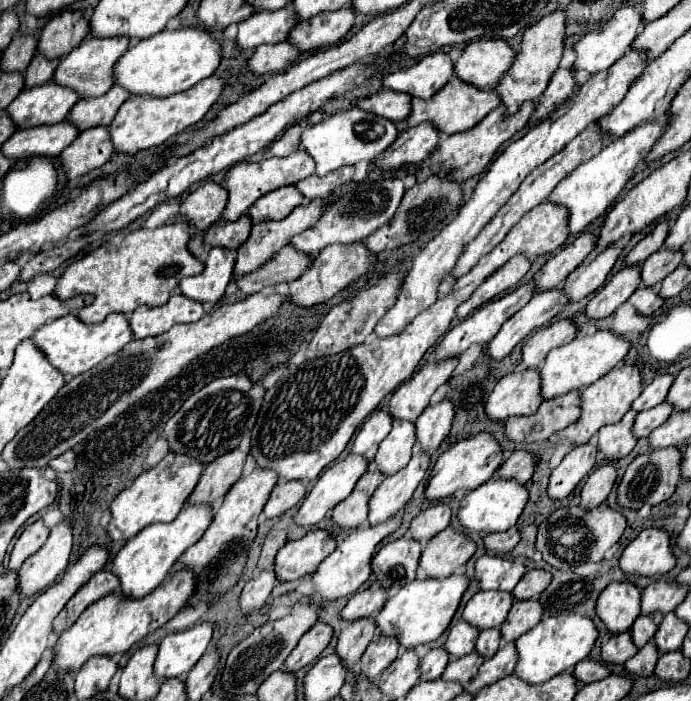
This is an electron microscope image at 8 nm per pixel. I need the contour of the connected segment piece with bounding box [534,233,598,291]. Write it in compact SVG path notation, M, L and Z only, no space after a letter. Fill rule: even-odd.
M580 233L570 245L566 245L554 257L550 257L544 263L544 267L534 275L538 291L562 285L568 273L572 273L596 249L596 241L598 237L594 233Z

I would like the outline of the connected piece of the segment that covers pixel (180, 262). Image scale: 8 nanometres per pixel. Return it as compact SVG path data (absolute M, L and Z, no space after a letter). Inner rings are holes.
M172 223L172 225L162 225L156 229L136 229L128 233L120 245L104 243L102 247L90 251L86 257L70 263L66 271L60 275L52 295L58 299L70 299L80 293L90 293L94 295L92 305L86 305L82 311L76 311L74 315L84 321L84 323L100 323L106 319L108 313L132 313L138 305L148 305L148 307L158 307L164 305L170 297L170 291L178 287L178 281L184 277L194 277L204 269L204 263L198 261L190 251L188 251L188 223Z

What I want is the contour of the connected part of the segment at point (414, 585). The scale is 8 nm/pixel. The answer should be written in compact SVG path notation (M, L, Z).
M456 573L446 579L432 579L432 577L414 579L412 583L404 585L394 597L390 597L382 607L382 611L376 615L380 633L398 637L400 645L404 645L406 649L436 641L450 625L464 591L468 589L468 583L470 581L464 573Z

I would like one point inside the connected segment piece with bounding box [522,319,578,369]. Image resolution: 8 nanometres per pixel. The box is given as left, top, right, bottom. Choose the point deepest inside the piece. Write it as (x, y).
(563, 331)

